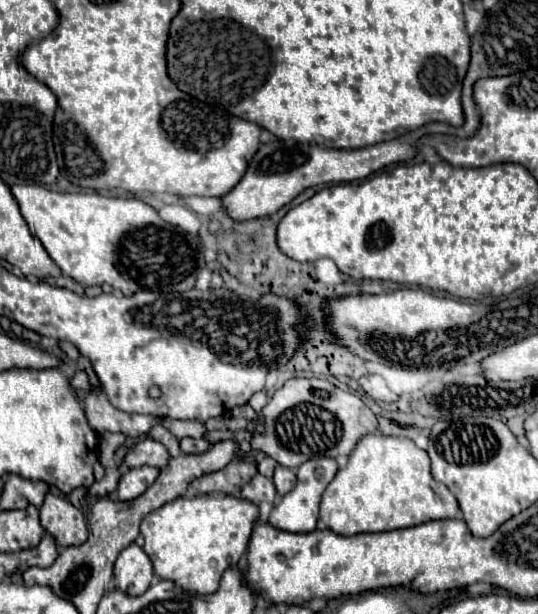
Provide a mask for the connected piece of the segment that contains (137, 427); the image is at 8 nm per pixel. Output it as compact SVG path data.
M100 387L94 389L84 399L84 407L88 423L96 433L114 431L114 433L124 433L130 439L138 439L144 437L158 423L158 417L154 415L136 415L116 409Z

